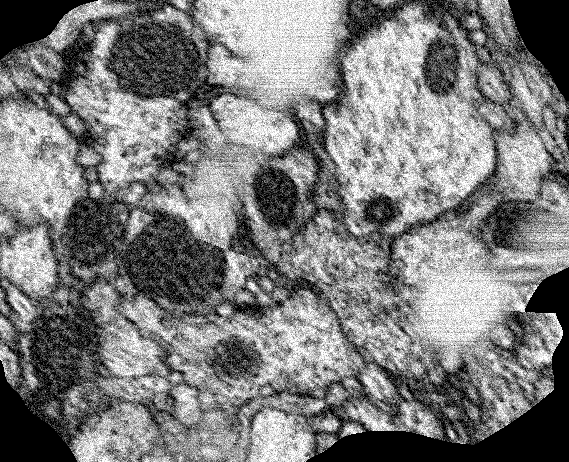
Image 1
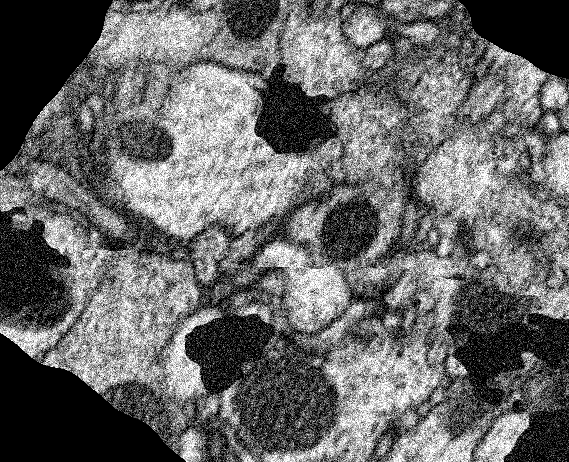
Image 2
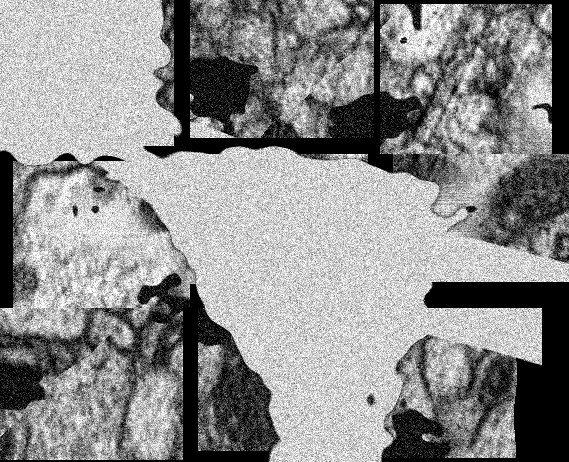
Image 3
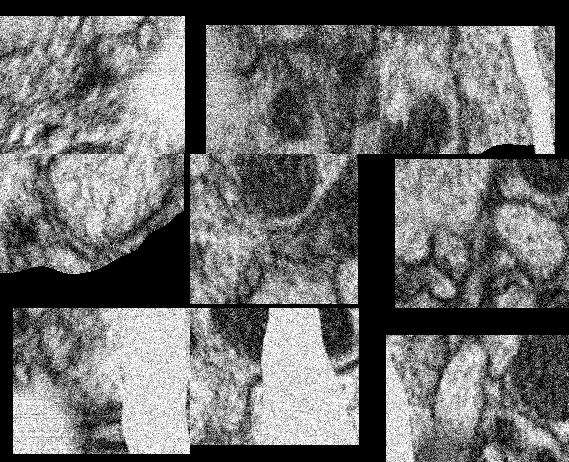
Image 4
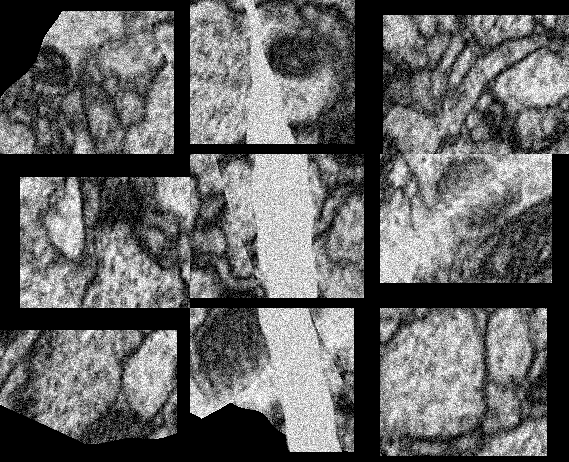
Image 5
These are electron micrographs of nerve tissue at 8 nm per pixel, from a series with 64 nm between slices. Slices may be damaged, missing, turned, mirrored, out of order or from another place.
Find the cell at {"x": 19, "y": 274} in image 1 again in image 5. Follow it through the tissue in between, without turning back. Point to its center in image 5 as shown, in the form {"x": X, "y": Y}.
{"x": 508, "y": 346}

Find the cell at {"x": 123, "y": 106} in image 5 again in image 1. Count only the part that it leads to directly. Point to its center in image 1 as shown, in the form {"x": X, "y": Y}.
{"x": 498, "y": 117}

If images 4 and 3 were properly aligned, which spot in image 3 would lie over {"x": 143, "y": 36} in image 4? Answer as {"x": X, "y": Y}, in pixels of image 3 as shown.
{"x": 417, "y": 84}

